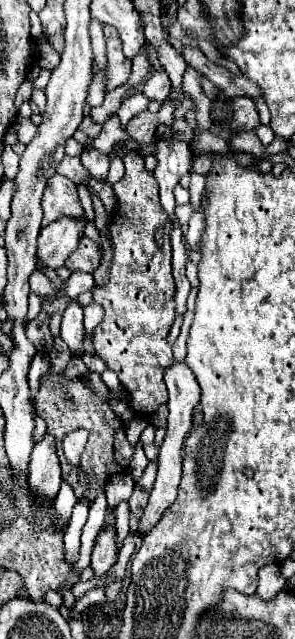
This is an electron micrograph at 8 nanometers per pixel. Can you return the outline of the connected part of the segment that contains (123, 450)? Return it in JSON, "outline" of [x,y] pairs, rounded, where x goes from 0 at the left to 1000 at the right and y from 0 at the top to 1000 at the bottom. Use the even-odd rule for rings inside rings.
{"outline":[[[153,585],[166,588],[166,610],[153,604],[153,598],[139,598],[139,607],[132,607],[132,617],[119,623],[119,638],[125,638],[125,648],[159,660],[166,667],[166,676],[180,676],[186,689],[193,689],[193,710],[207,717],[207,732],[214,732],[214,745],[227,748],[227,754],[247,761],[254,773],[268,779],[302,779],[315,782],[329,776],[329,767],[356,761],[363,748],[383,745],[383,742],[403,742],[417,736],[437,732],[437,723],[444,723],[444,714],[451,714],[451,698],[431,692],[424,685],[424,670],[417,670],[417,660],[383,648],[383,642],[342,629],[336,623],[322,623],[308,617],[308,610],[268,595],[220,595],[214,585],[186,588],[186,585]],[[241,673],[295,673],[302,676],[302,689],[275,707],[275,720],[268,720],[268,729],[247,729],[227,723],[220,710],[214,710],[214,701],[207,701],[207,692],[214,692],[214,682]],[[268,739],[281,739],[295,745],[295,757],[275,757],[268,754]]]}

